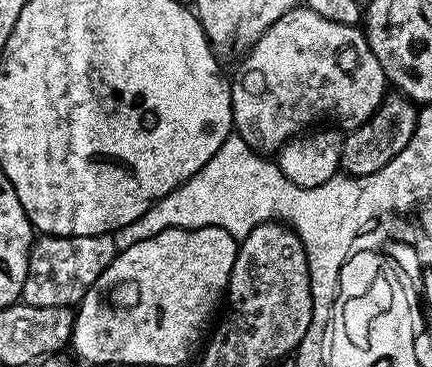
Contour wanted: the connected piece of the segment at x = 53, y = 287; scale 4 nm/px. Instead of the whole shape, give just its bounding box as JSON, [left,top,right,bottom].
[22,235,117,308]

